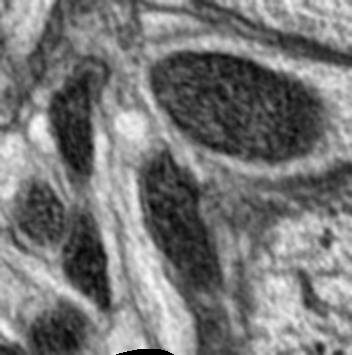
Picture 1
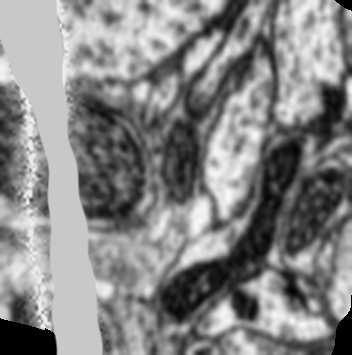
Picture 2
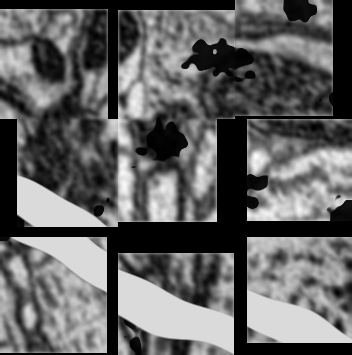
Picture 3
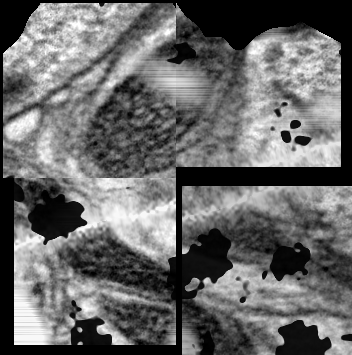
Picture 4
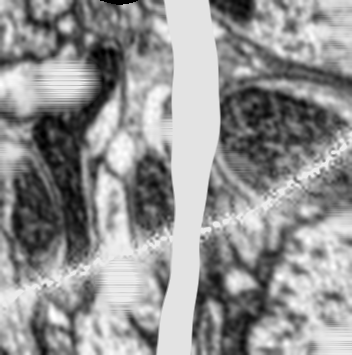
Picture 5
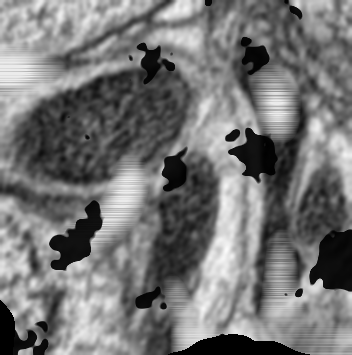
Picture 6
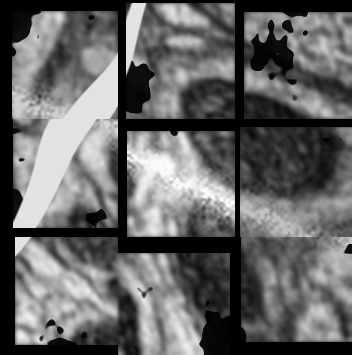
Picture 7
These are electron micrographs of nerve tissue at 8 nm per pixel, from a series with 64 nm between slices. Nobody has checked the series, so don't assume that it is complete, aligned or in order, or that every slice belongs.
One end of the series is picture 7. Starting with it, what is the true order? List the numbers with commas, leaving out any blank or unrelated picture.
7, 1, 6, 4, 5, 2, 3

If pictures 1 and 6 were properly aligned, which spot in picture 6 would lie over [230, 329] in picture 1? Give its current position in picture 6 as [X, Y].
[137, 345]

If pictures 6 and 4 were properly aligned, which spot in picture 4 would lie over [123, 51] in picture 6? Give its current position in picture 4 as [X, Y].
[81, 98]

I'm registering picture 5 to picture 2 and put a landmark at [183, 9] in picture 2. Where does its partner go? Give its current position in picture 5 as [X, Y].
[286, 309]

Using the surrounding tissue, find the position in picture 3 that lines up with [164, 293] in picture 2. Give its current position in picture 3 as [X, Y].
[132, 32]

